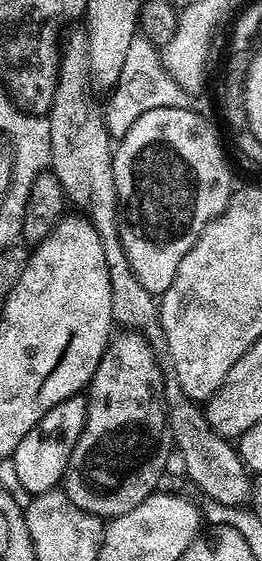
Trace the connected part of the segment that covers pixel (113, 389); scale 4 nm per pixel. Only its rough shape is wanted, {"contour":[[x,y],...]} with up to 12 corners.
{"contour":[[155,345],[98,359],[66,497],[103,518],[159,487],[172,456]]}

